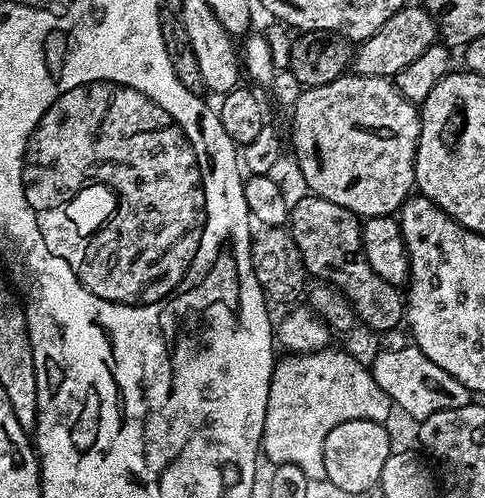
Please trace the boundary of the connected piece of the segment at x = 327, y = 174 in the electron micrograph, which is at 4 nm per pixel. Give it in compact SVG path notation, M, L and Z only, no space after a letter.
M353 72L343 73L342 77L332 80L332 84L320 84L303 89L300 100L296 100L296 104L292 107L292 114L294 114L294 123L290 126L290 142L294 145L294 158L298 161L298 170L302 173L303 180L306 181L307 187L305 189L309 193L324 200L332 200L332 204L340 204L340 208L348 208L362 220L384 216L385 214L397 215L398 209L401 208L407 198L411 197L416 186L414 181L414 157L418 147L418 137L422 131L422 120L419 107L408 101L391 79L364 76Z

